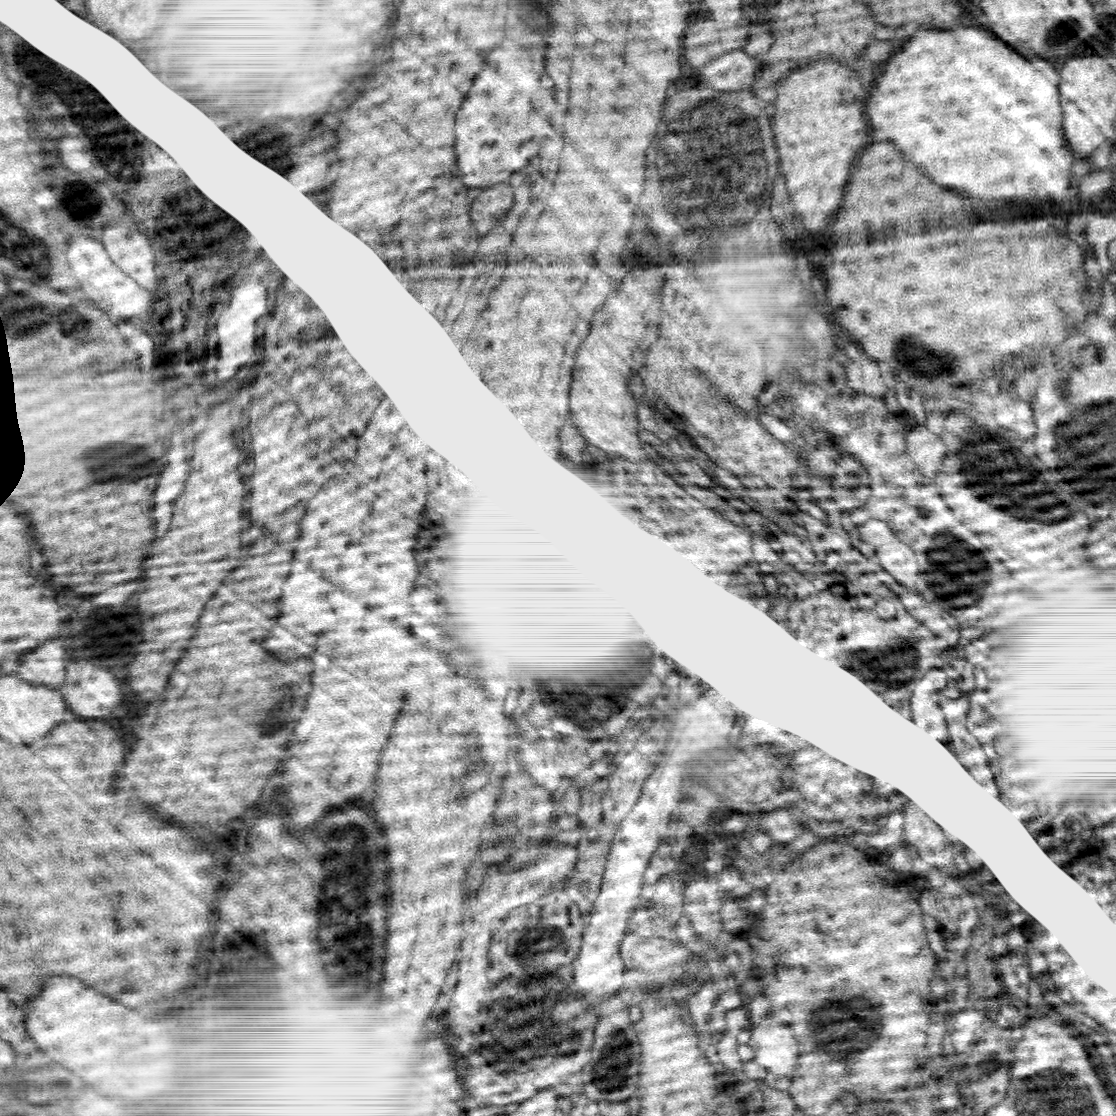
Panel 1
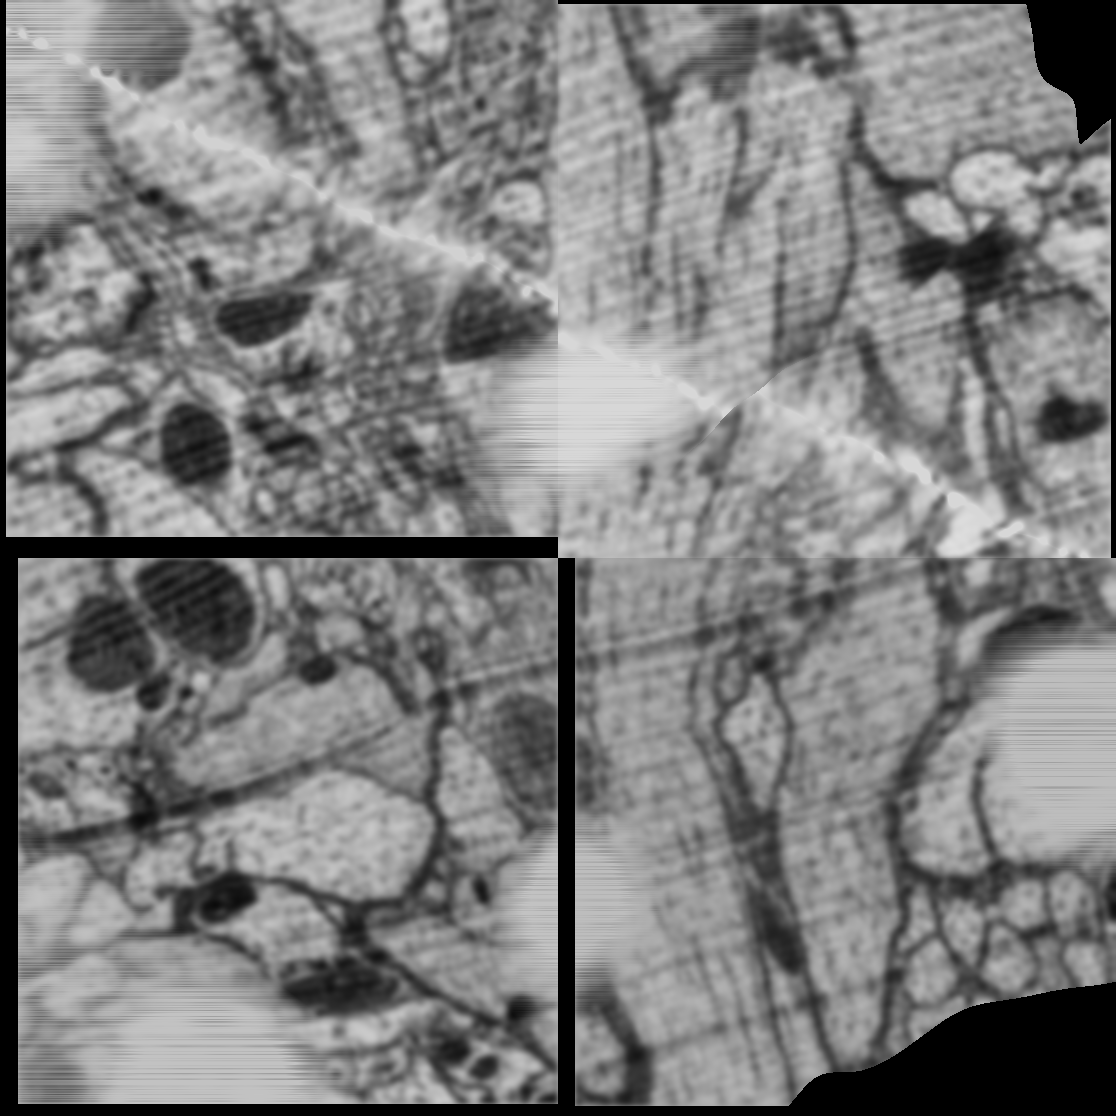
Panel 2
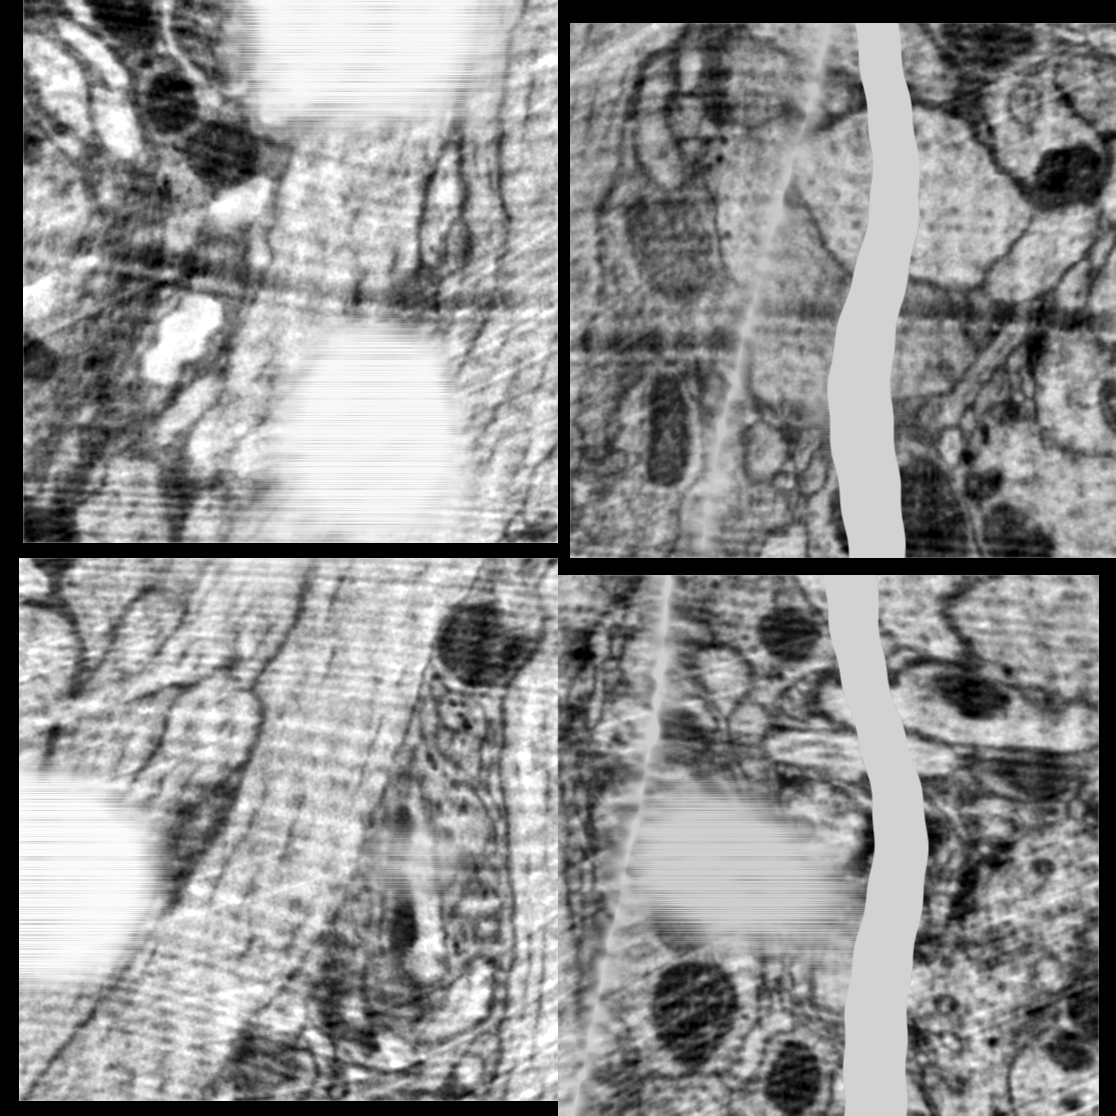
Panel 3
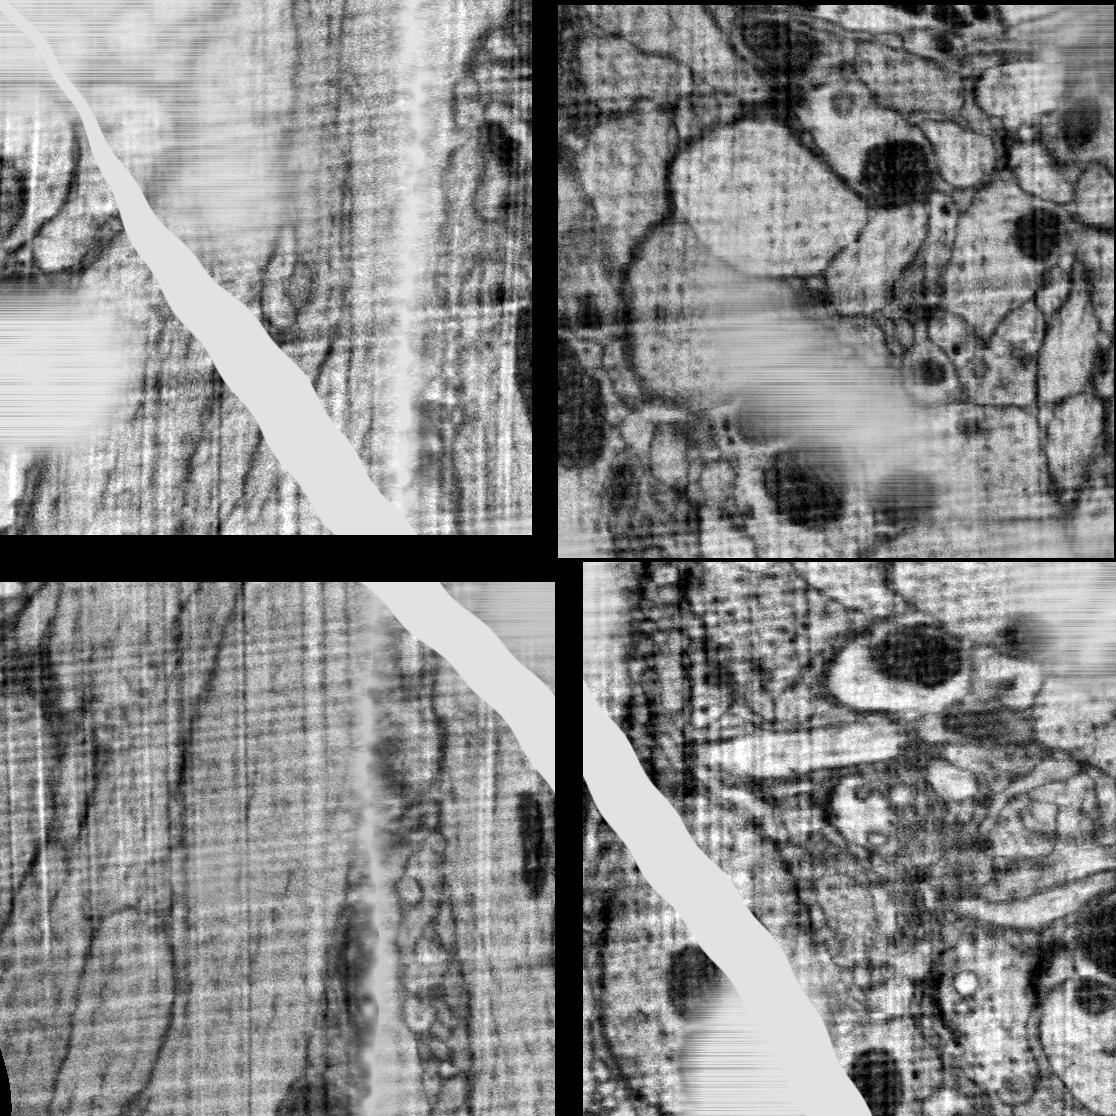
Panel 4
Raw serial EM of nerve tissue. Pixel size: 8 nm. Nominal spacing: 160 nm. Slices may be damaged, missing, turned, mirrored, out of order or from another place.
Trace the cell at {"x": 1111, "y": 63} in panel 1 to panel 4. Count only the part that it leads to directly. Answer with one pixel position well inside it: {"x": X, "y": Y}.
{"x": 862, "y": 281}

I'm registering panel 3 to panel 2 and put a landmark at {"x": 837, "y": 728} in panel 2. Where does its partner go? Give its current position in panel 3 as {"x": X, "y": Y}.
{"x": 389, "y": 151}

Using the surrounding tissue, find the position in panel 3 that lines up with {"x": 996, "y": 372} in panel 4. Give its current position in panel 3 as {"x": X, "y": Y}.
{"x": 1099, "y": 428}

